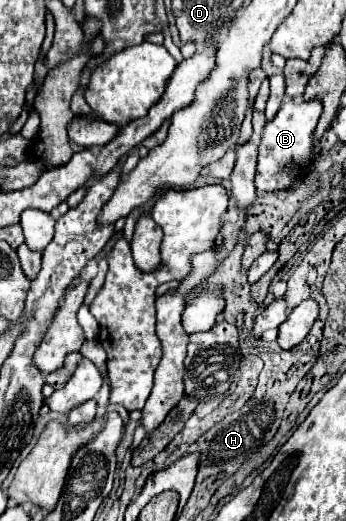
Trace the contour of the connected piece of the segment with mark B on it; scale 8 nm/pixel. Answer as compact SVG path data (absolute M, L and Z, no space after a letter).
M287 97L283 101L275 119L265 125L263 139L259 145L259 161L255 175L255 187L259 191L273 191L287 187L301 175L305 175L305 171L309 171L313 159L313 131L319 115L321 115L321 103L317 99L297 103Z

